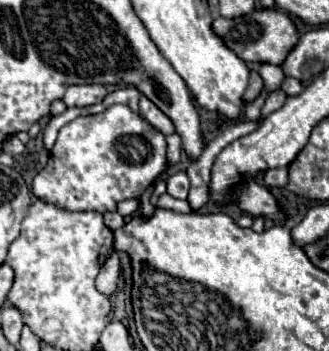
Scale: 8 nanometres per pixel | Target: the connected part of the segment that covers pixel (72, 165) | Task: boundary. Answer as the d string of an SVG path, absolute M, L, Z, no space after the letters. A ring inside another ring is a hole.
M114 104L100 114L78 116L68 122L60 132L58 140L50 150L46 166L36 174L32 182L32 192L36 198L54 204L60 210L70 212L108 212L116 210L118 202L128 198L140 198L144 190L166 170L166 138L154 130L146 120L138 118L128 106Z

